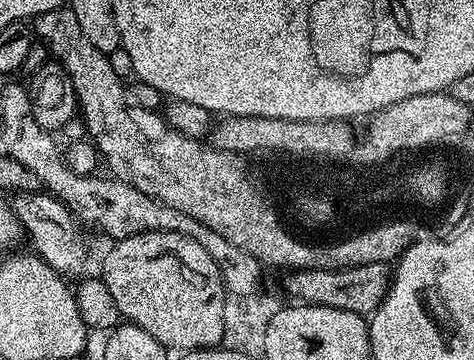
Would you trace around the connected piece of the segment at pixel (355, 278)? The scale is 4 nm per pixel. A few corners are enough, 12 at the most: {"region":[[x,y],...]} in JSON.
{"region":[[382,262],[298,268],[284,288],[296,302],[371,317],[392,285]]}

